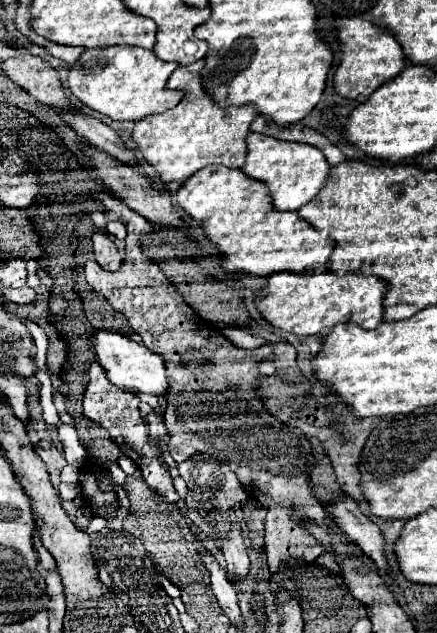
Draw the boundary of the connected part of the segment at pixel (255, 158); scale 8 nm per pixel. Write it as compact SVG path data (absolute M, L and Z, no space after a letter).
M250 133L246 137L248 143L248 157L242 167L246 175L252 175L252 179L260 179L270 187L274 207L280 211L296 211L310 199L314 199L320 193L320 187L328 181L330 175L330 163L324 157L322 149L308 145L308 143L292 143L292 141L280 141L270 135L262 133Z

